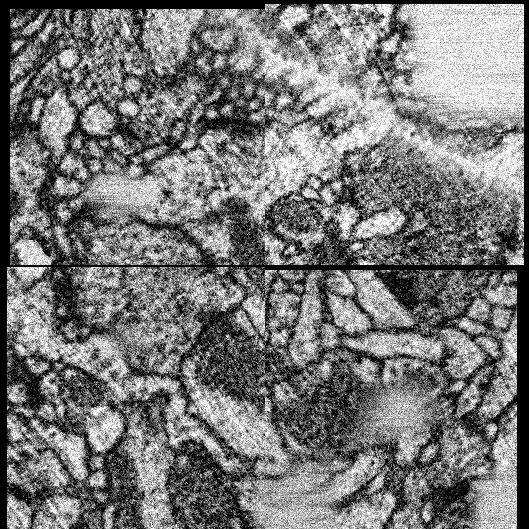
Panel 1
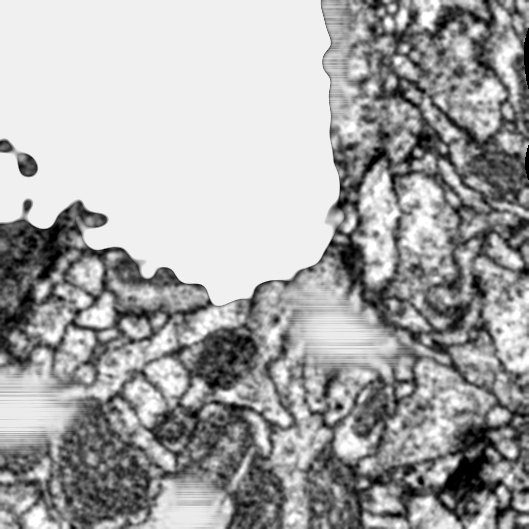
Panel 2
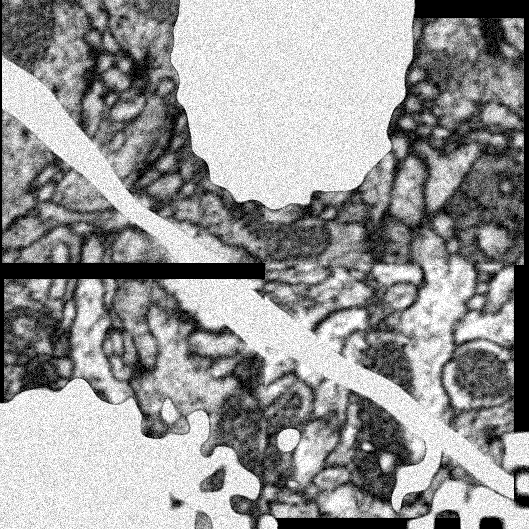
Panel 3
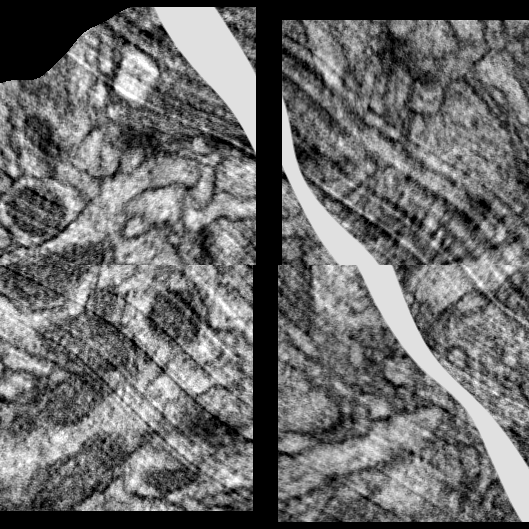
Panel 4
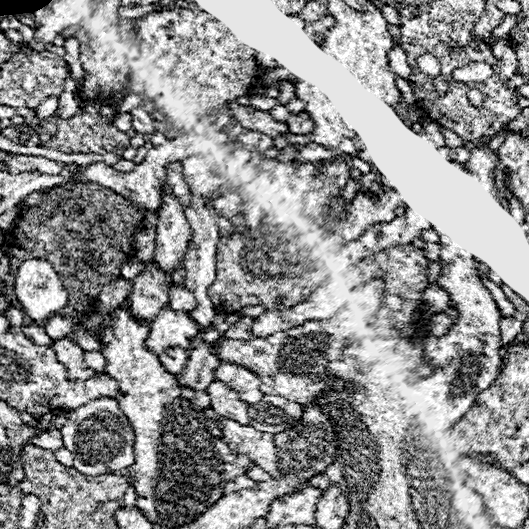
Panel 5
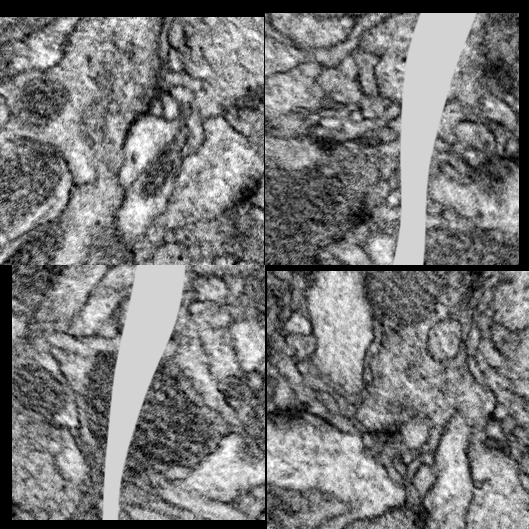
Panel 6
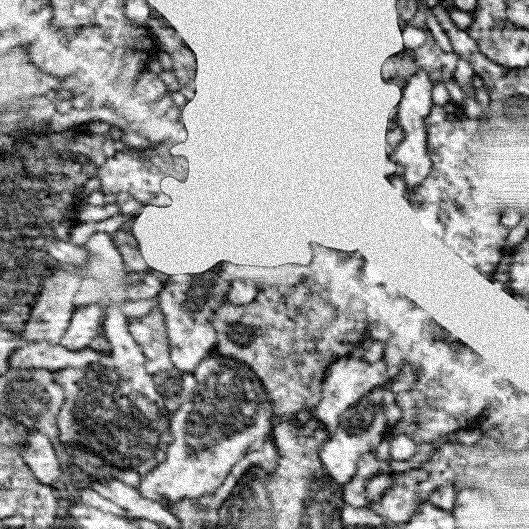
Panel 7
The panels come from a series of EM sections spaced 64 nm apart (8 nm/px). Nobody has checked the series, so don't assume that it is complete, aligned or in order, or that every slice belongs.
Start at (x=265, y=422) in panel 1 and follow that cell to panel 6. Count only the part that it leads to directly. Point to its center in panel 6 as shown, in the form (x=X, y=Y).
(x=30, y=188)

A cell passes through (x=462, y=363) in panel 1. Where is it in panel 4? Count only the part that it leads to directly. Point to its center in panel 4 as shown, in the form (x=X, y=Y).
(x=86, y=156)

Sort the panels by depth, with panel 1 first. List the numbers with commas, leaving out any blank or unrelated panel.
1, 7, 6, 2, 4, 5, 3

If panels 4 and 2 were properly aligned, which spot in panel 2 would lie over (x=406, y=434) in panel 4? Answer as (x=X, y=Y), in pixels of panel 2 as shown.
(x=377, y=214)

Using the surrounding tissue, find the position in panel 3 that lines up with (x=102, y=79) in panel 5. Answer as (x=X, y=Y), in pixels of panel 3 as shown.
(x=452, y=40)

